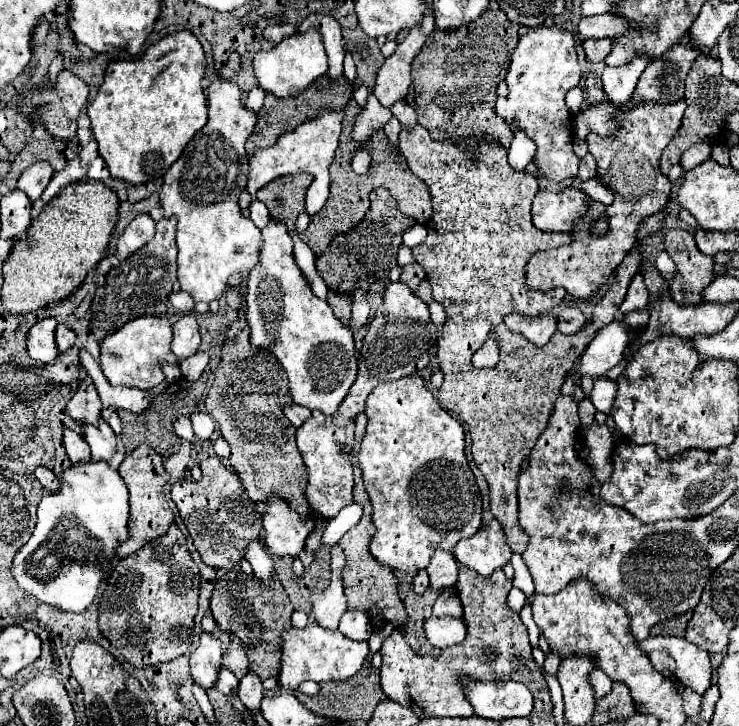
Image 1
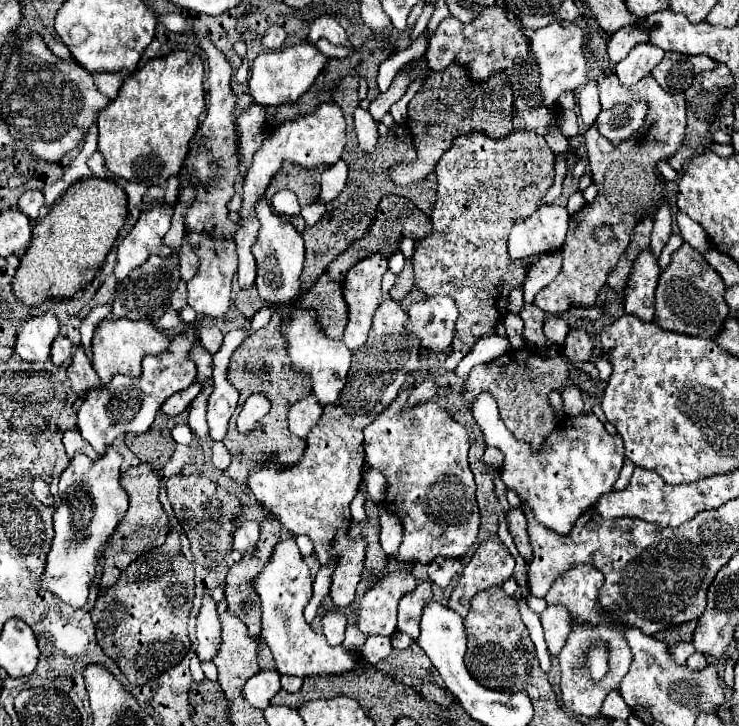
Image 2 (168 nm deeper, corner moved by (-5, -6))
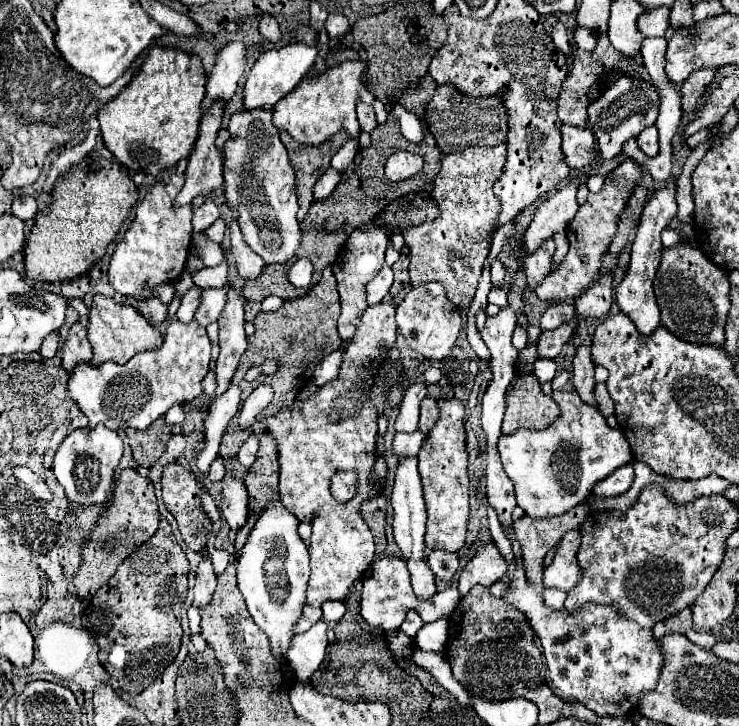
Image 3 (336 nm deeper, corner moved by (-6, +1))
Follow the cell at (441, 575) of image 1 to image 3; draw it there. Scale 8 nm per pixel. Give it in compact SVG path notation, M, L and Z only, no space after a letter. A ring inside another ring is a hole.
M432 550L428 554L428 566L434 570L434 574L442 580L452 580L458 570L458 554L444 552L444 550Z

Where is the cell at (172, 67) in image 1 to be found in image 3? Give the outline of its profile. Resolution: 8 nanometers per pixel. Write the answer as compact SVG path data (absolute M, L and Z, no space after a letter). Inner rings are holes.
M160 46L150 48L144 64L140 66L140 70L132 78L132 82L98 112L100 130L102 130L106 148L128 170L146 172L146 174L158 174L164 168L172 168L178 160L188 158L196 144L196 138L198 138L198 124L200 124L200 116L202 116L200 104L204 98L204 84L206 84L206 72L196 54L186 54L186 52L160 48Z

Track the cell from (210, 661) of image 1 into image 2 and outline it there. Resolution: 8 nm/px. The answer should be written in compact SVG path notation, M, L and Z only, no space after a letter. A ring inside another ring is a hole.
M211 597L203 599L203 607L197 617L197 641L199 641L199 649L197 649L199 661L201 663L213 661L213 655L221 645L221 625Z

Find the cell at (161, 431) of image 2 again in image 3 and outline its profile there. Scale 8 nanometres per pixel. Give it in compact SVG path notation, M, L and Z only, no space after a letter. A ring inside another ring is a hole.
M158 418L154 424L150 424L150 428L138 432L138 430L126 430L130 448L132 448L132 456L136 460L138 466L150 468L166 450L168 438L172 428L164 422L164 418Z

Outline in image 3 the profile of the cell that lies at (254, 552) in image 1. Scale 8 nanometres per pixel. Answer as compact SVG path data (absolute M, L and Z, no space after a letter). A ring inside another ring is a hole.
M226 470L226 476L222 480L222 504L220 504L222 518L230 524L232 530L238 530L244 526L248 518L248 496L246 486L242 478L236 476L234 470Z

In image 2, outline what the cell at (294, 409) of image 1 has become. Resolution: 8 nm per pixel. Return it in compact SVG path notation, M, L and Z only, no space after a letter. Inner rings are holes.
M307 395L305 399L301 399L293 407L289 407L289 413L287 413L289 431L295 437L307 437L311 427L319 421L321 413L323 413L323 409L317 403L317 399L313 399L313 395Z

